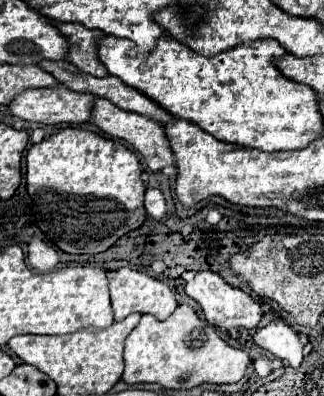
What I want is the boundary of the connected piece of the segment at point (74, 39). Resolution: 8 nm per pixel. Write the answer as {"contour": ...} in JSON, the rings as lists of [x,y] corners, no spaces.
{"contour":[[[56,23],[58,29],[68,37],[70,51],[68,61],[72,61],[80,71],[90,73],[94,77],[106,77],[108,69],[98,59],[98,39],[104,37],[98,29],[82,27],[80,23]]]}

